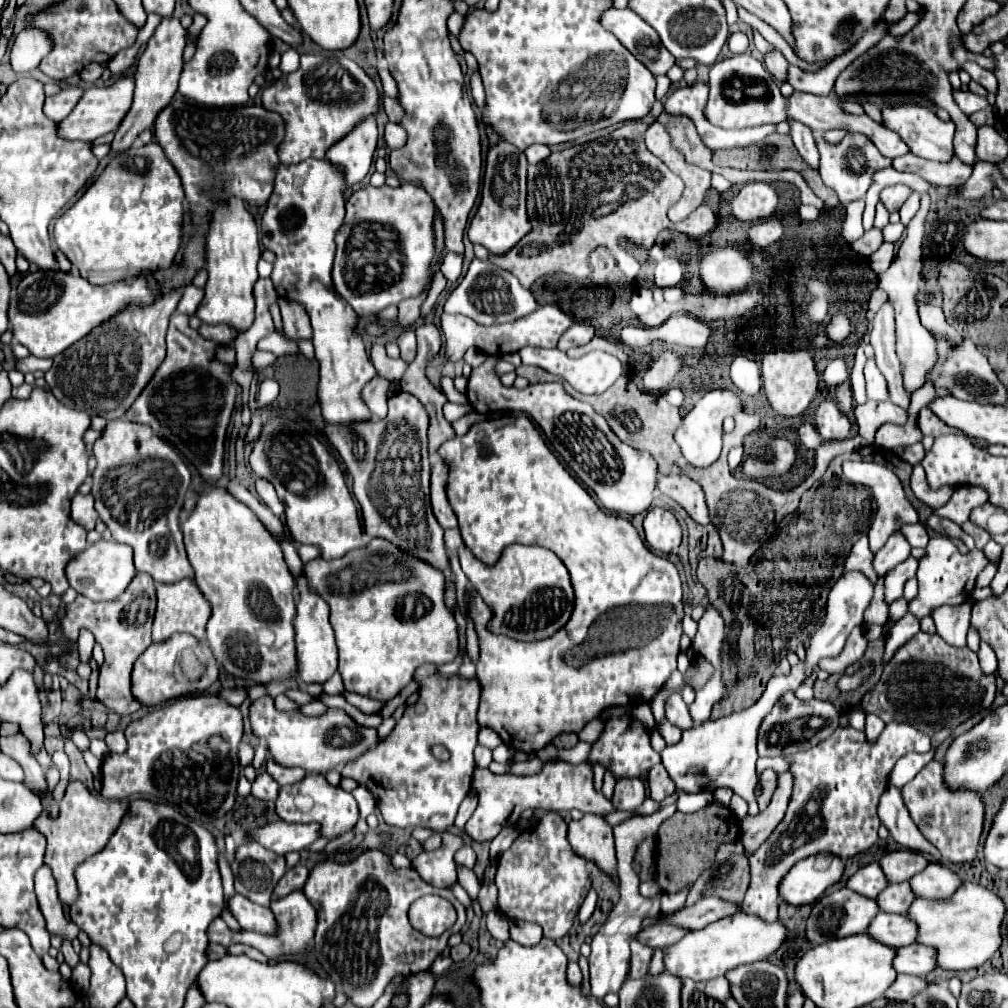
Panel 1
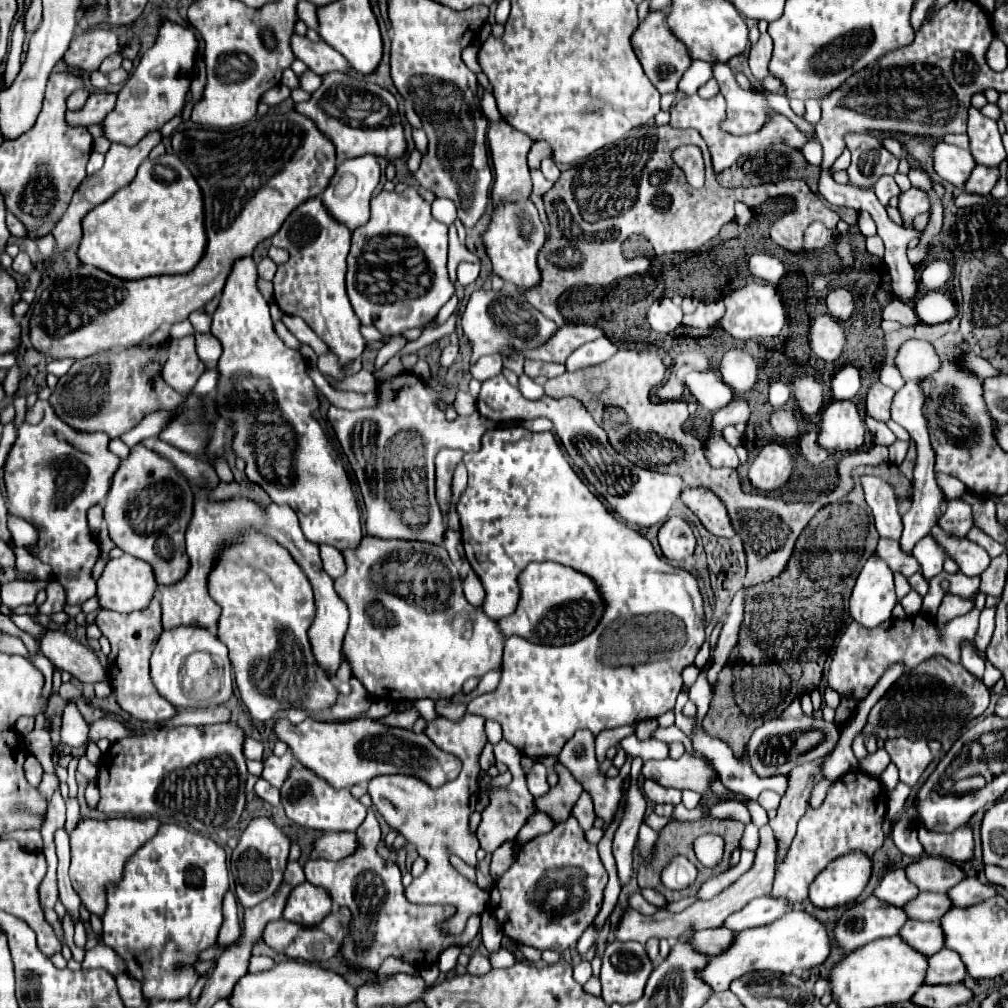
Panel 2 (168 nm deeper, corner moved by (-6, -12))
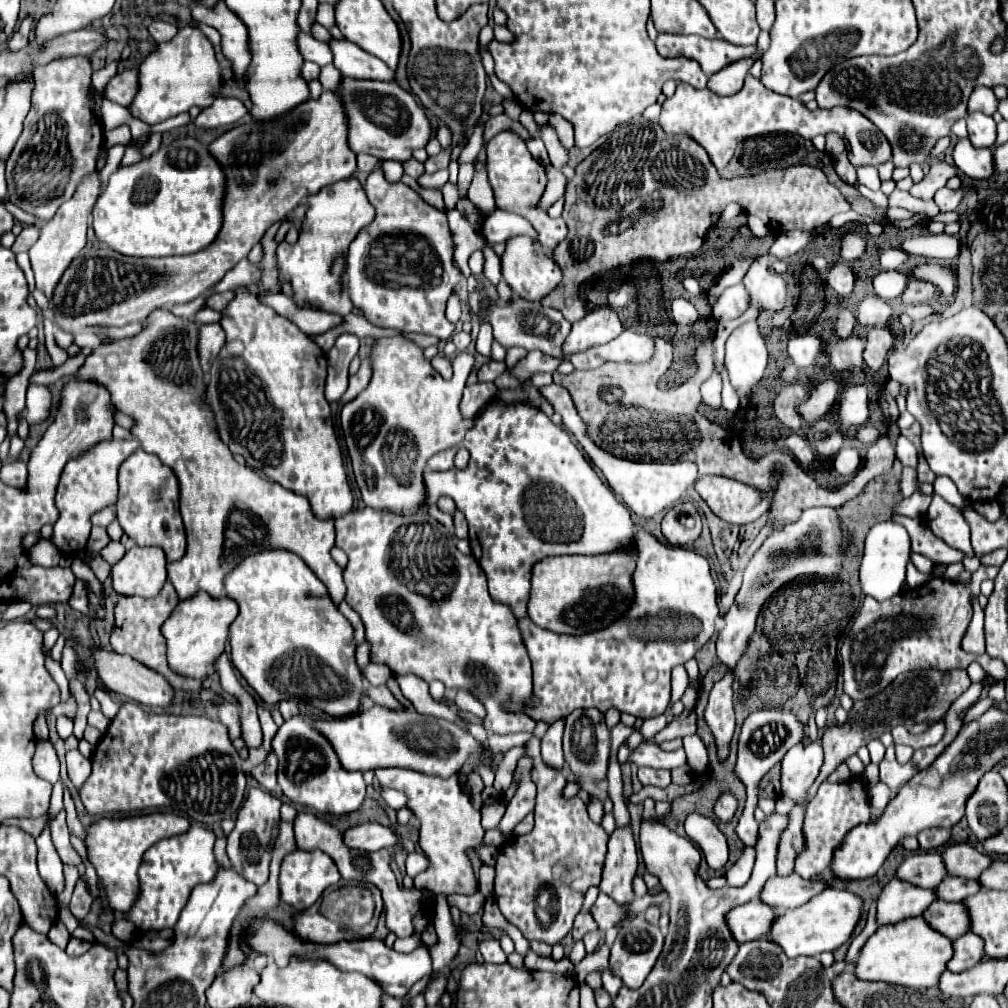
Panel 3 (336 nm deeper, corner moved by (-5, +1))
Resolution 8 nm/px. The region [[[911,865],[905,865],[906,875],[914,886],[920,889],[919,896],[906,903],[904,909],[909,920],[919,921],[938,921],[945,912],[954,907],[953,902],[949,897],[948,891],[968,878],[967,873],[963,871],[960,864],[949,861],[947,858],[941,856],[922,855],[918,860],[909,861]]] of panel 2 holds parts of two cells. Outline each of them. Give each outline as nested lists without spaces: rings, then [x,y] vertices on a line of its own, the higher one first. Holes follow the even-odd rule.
[[[922,855],[905,865],[906,875],[920,892],[945,893],[968,878],[960,864],[941,856]]]
[[[920,892],[919,896],[906,903],[904,909],[909,920],[938,921],[945,912],[954,907],[948,892]]]

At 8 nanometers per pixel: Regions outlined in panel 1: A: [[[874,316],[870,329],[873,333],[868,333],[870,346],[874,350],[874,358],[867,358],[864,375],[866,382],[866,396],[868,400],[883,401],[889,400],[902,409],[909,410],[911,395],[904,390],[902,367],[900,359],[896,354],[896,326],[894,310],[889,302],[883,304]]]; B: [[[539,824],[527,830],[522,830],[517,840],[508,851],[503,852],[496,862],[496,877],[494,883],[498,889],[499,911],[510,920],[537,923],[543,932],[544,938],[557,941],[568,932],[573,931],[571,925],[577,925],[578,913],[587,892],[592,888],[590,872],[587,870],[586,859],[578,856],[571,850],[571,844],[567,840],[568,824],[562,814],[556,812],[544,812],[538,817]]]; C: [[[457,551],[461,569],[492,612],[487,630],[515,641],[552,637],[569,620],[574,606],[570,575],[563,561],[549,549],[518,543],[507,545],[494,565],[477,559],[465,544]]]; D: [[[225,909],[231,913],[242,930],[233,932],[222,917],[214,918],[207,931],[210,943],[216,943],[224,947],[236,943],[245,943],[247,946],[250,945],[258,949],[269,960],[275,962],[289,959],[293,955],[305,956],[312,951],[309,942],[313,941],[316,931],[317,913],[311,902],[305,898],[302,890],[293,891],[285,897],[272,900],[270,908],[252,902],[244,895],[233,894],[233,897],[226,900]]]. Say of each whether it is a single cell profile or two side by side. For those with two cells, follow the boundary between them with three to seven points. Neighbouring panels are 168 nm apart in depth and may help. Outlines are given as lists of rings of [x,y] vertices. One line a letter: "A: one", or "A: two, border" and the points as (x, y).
A: two, border (874, 357), (876, 366), (884, 376), (888, 399)
B: one
C: one
D: two, border (270, 908), (269, 910), (276, 921), (276, 928), (272, 934), (242, 930)

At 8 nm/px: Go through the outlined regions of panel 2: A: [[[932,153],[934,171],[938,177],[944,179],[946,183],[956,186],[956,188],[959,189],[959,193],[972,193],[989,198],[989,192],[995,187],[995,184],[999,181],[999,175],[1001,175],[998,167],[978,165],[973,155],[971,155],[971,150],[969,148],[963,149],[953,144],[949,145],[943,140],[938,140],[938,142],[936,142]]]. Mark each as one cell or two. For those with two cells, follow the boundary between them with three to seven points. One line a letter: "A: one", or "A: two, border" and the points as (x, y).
A: two, border (977, 164), (968, 177), (958, 188)

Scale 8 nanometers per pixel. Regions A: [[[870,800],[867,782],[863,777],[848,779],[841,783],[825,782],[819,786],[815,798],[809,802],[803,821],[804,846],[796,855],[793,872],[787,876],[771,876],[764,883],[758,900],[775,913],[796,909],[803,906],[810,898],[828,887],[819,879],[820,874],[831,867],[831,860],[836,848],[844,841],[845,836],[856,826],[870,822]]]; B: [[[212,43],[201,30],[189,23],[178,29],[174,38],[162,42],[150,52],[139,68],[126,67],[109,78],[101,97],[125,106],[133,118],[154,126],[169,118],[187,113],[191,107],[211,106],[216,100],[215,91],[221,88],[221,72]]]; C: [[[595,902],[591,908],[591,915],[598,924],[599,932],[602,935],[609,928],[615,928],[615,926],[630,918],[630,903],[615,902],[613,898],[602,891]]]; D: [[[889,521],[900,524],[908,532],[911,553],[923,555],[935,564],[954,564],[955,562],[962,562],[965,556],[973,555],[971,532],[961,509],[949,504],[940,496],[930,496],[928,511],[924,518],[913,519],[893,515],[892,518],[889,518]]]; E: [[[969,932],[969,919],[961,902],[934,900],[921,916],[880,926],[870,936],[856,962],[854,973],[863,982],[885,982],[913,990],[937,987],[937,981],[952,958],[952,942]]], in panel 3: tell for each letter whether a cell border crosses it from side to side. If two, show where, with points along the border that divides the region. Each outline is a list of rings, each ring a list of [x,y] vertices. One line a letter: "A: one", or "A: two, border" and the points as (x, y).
A: two, border (793, 872), (795, 871), (805, 880), (818, 879)
B: two, border (137, 69), (135, 94), (127, 107)
C: one
D: two, border (924, 518), (927, 527), (935, 535), (953, 549), (958, 549), (965, 555)
E: two, border (922, 915), (934, 929), (946, 935), (952, 941)

